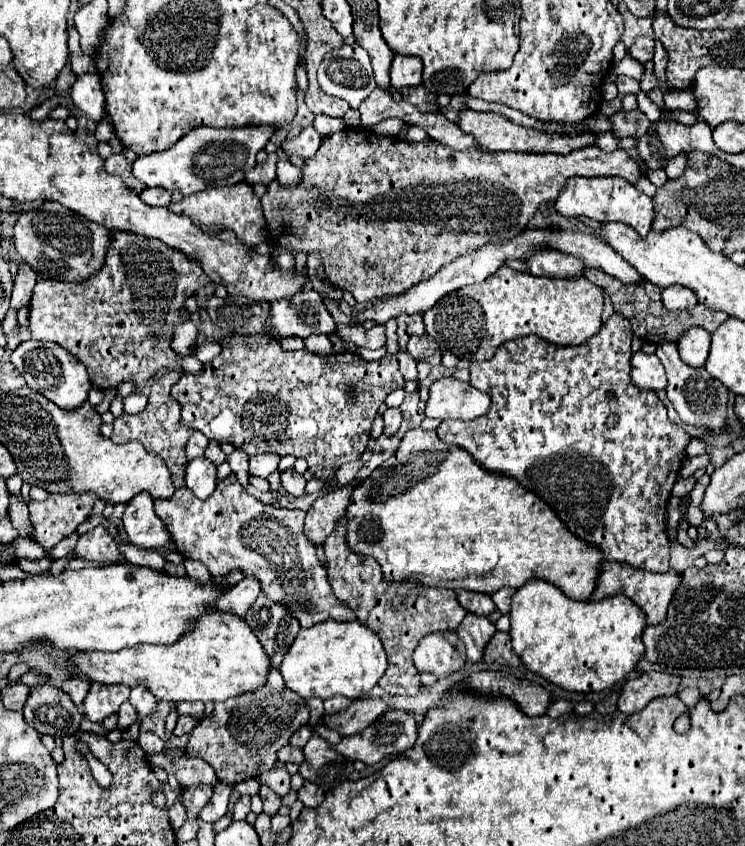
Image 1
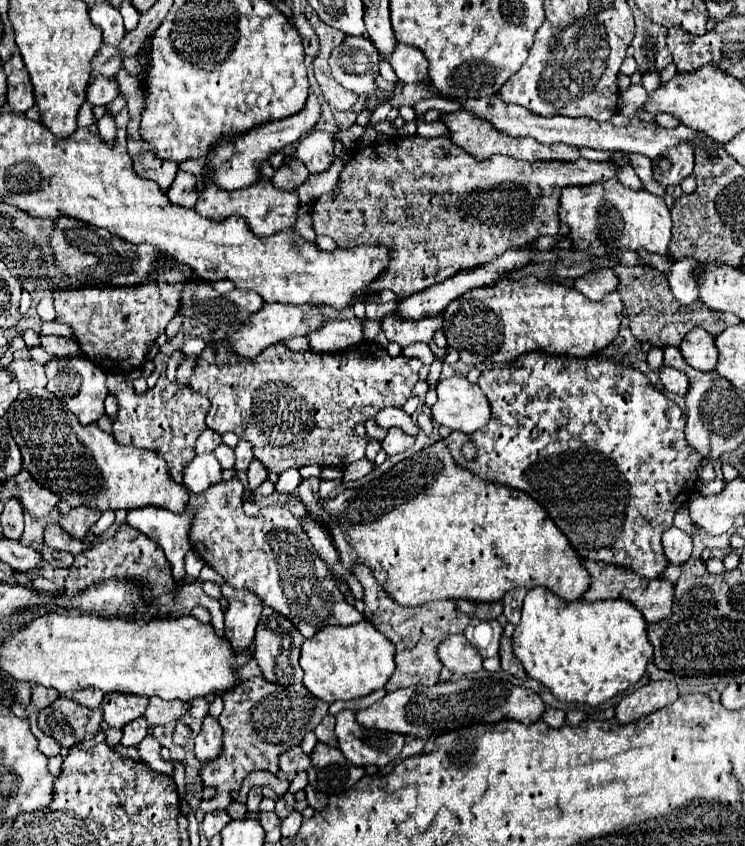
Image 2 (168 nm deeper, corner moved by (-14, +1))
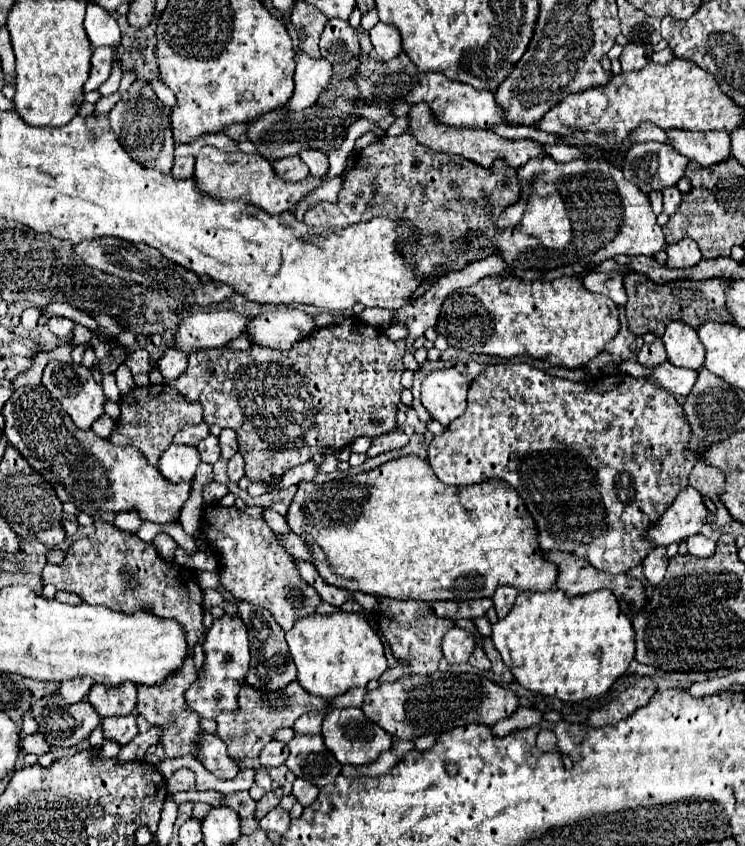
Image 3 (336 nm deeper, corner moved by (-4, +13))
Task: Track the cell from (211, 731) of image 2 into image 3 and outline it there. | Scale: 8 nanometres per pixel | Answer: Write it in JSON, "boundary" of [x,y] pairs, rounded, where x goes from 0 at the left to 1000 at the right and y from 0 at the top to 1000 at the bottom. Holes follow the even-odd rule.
{"boundary":[[[272,868],[267,872],[267,898],[294,922],[313,922],[321,915],[321,903],[307,898],[302,877],[291,868]]]}

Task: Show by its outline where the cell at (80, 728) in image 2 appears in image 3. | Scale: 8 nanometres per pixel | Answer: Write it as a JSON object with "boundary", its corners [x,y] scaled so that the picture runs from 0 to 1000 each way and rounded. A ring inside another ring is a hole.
{"boundary":[[[77,818],[44,830],[44,849],[63,879],[74,884],[109,879],[136,856],[133,844],[117,827],[90,832]]]}

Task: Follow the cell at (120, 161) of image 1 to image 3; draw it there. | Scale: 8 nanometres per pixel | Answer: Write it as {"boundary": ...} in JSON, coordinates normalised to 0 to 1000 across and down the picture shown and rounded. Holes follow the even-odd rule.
{"boundary":[[[181,95],[170,109],[165,109],[162,118],[149,128],[146,142],[149,151],[157,158],[162,173],[176,182],[179,189],[187,194],[203,194],[203,199],[211,199],[216,203],[230,203],[232,199],[232,154],[227,149],[227,132],[230,125],[221,125],[205,109],[203,99],[195,99],[189,95]]]}

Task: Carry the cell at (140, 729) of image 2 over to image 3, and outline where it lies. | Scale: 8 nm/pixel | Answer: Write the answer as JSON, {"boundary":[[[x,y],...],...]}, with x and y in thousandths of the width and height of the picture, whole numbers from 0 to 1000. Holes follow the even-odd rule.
{"boundary":[[[181,844],[168,846],[168,849],[141,849],[136,853],[138,861],[138,870],[144,875],[157,877],[160,882],[173,879],[181,870],[184,870],[184,856],[181,856]]]}

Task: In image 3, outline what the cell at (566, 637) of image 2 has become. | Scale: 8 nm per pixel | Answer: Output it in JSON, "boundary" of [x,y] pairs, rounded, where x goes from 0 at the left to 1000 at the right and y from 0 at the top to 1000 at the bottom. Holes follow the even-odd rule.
{"boundary":[[[753,697],[737,700],[699,700],[686,723],[662,738],[659,757],[672,773],[689,801],[707,816],[750,825],[756,830],[780,830],[809,823],[823,806],[839,797],[852,778],[852,747],[844,730],[834,723],[828,707],[817,697],[761,707]]]}

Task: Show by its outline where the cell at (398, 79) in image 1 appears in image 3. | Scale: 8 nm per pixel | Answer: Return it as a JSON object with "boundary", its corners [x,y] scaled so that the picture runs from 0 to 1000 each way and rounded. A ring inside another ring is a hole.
{"boundary":[[[506,26],[498,33],[495,45],[498,45],[498,52],[501,52],[506,66],[517,73],[528,71],[538,61],[538,43],[536,43],[536,35],[528,28]]]}

